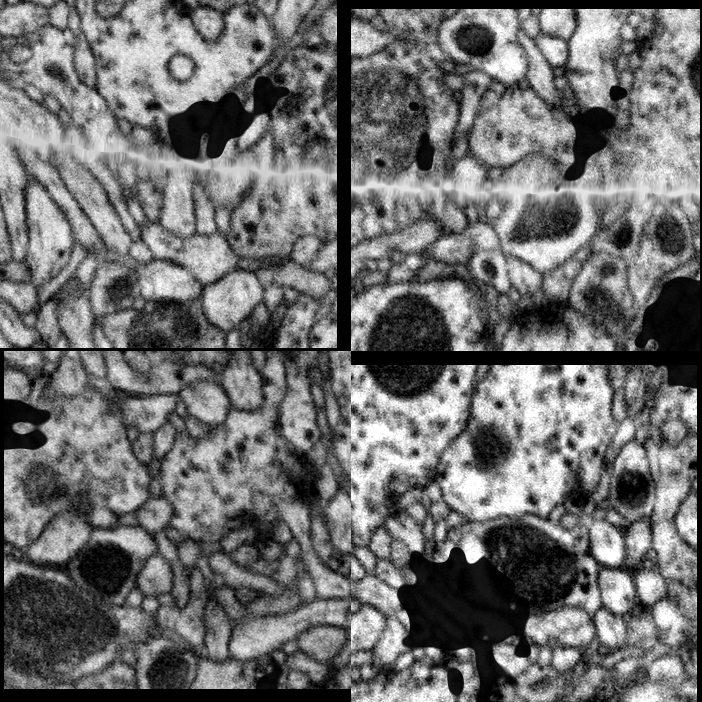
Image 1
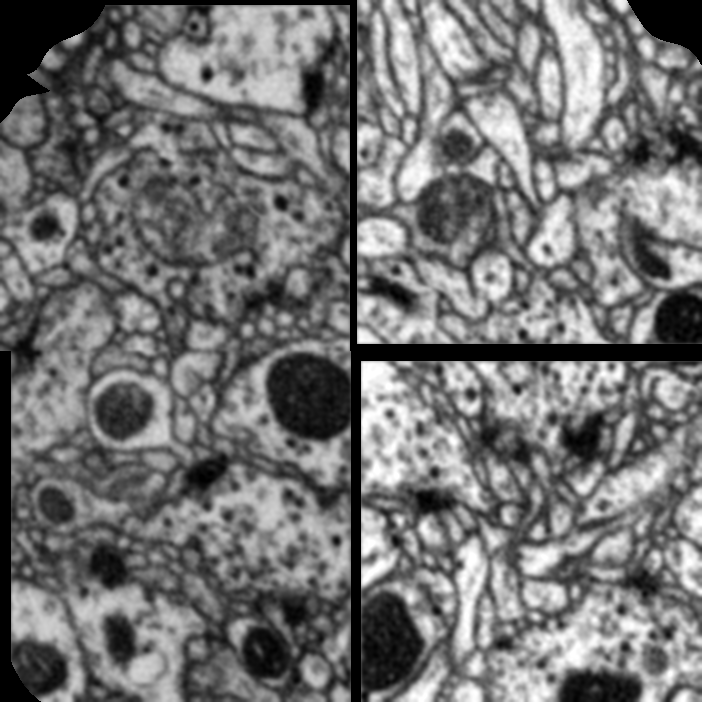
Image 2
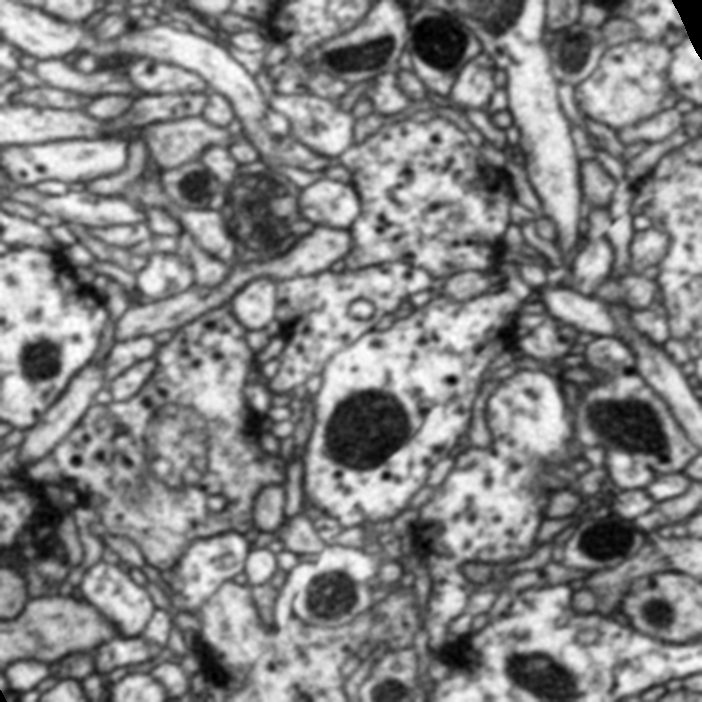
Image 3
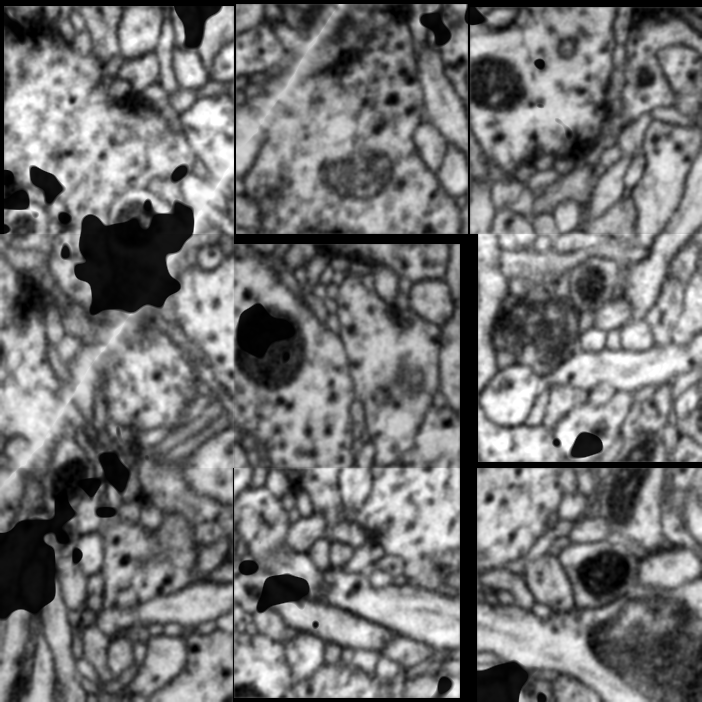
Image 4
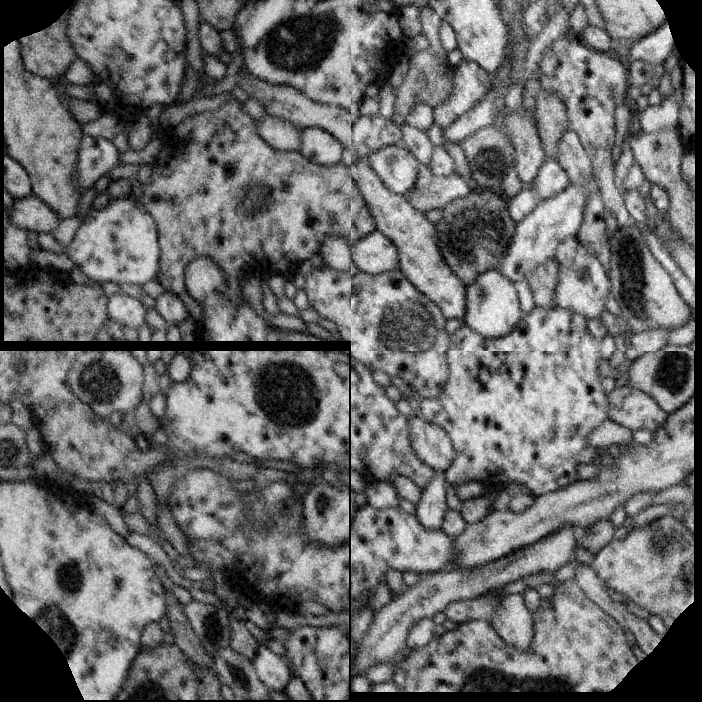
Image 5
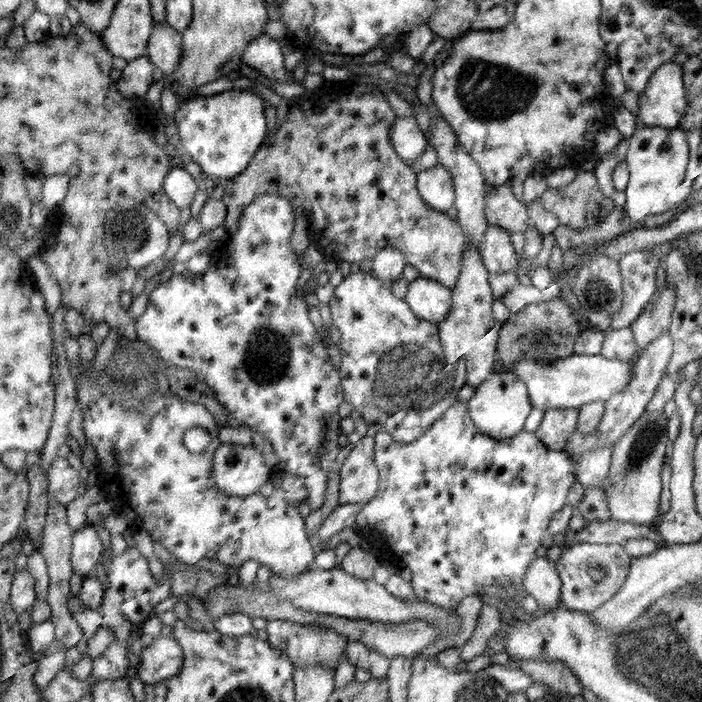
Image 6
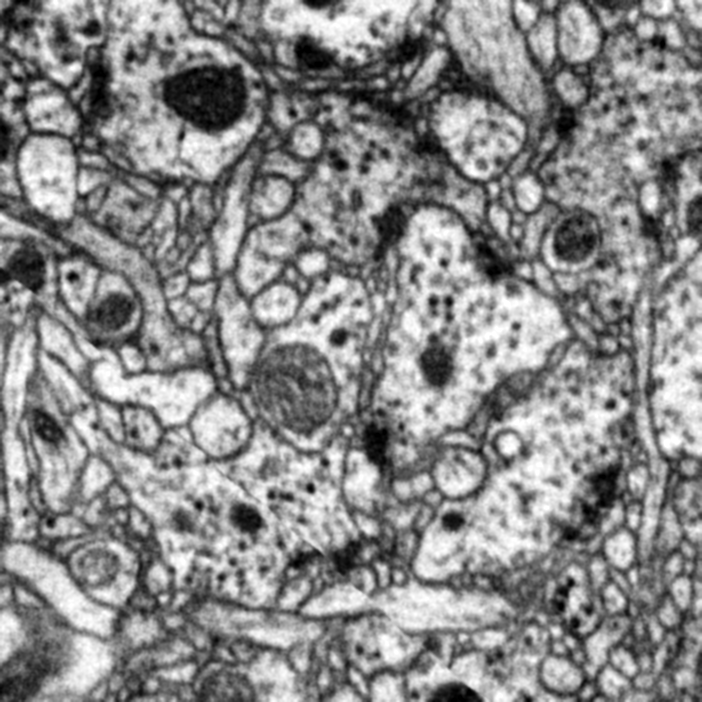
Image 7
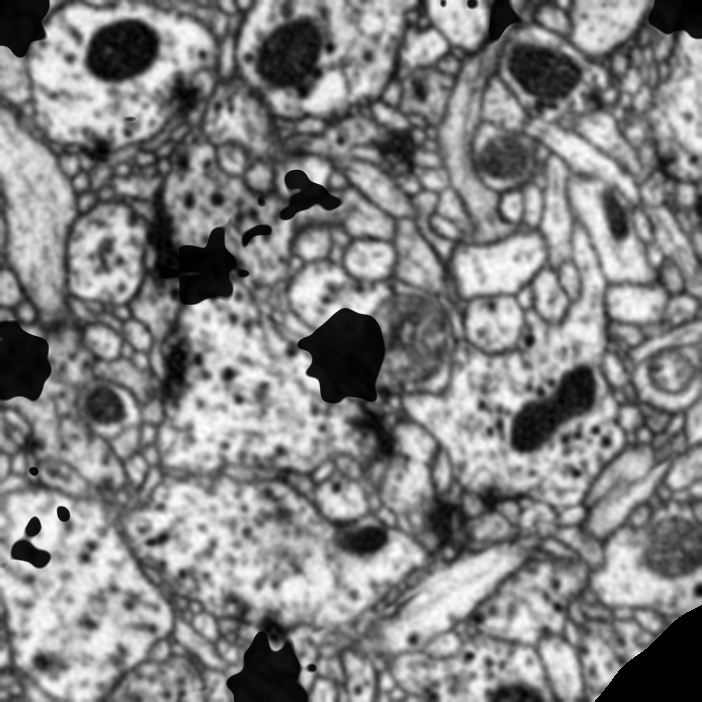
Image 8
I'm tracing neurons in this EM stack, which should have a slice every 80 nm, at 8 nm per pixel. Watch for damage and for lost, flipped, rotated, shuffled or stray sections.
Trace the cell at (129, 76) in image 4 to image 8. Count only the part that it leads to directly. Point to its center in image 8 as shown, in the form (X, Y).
(7, 291)

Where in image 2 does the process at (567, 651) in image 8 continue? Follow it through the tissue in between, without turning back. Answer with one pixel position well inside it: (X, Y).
(550, 596)

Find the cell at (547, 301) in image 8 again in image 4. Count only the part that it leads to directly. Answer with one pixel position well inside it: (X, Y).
(563, 398)

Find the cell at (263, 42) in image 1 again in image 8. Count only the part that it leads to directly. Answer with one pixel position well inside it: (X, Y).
(322, 37)

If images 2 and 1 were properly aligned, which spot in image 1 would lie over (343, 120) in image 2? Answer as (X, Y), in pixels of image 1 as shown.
(161, 188)

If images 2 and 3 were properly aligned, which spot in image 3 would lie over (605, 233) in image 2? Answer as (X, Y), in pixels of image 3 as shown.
(332, 82)

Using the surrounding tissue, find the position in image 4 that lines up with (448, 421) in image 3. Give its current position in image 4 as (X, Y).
(236, 401)

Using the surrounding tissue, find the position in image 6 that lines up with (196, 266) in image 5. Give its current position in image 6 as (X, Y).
(267, 199)

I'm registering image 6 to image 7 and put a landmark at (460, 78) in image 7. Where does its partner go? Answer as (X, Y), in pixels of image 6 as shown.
(244, 74)

